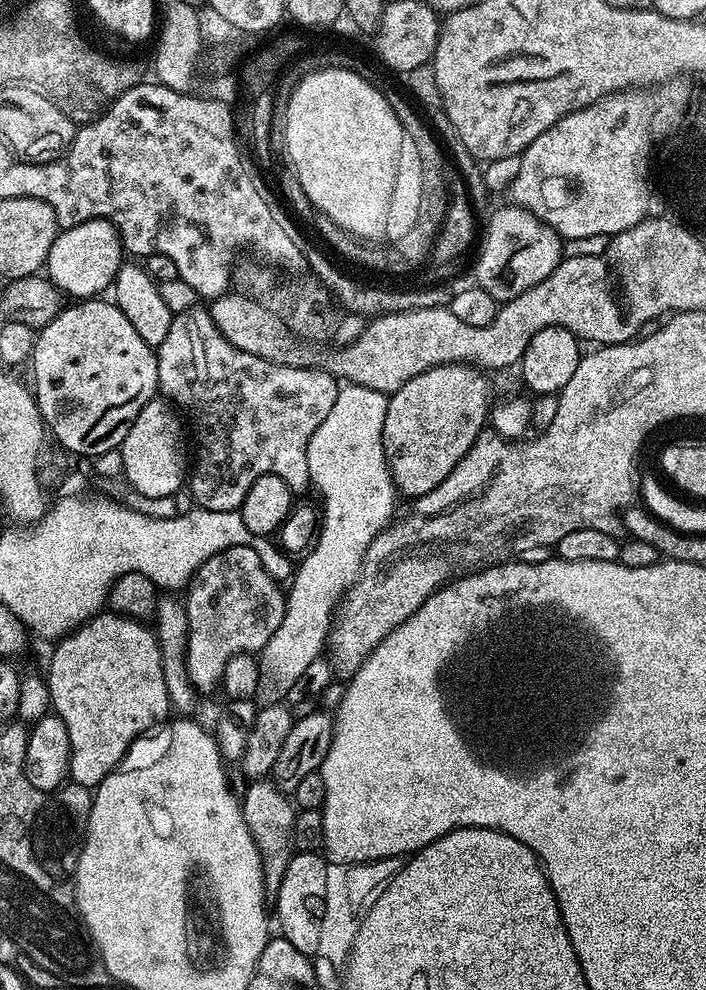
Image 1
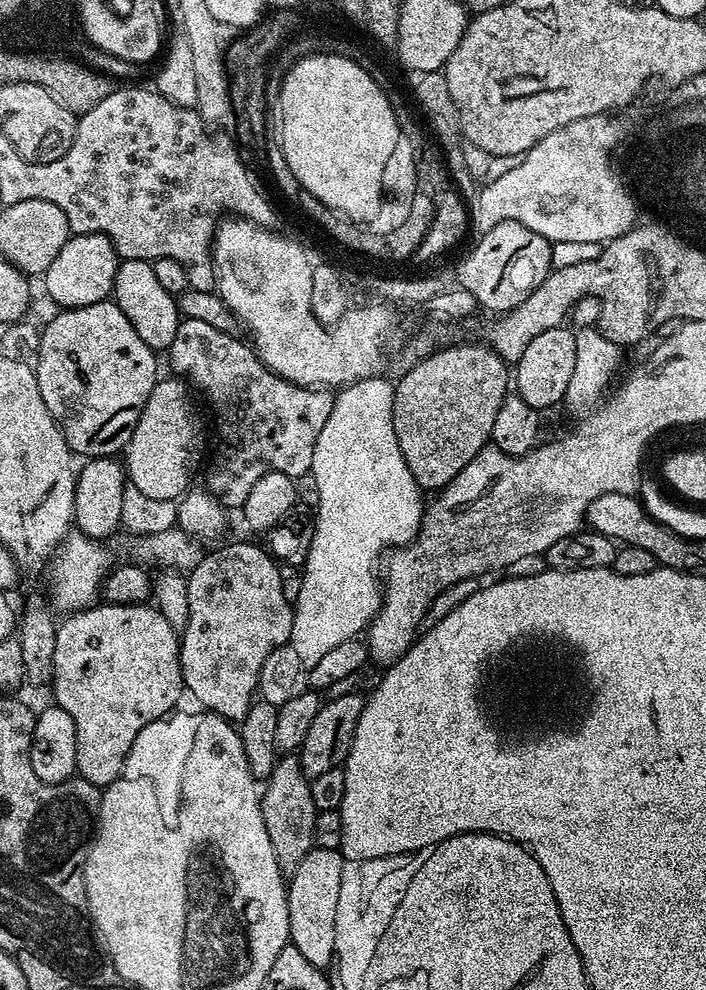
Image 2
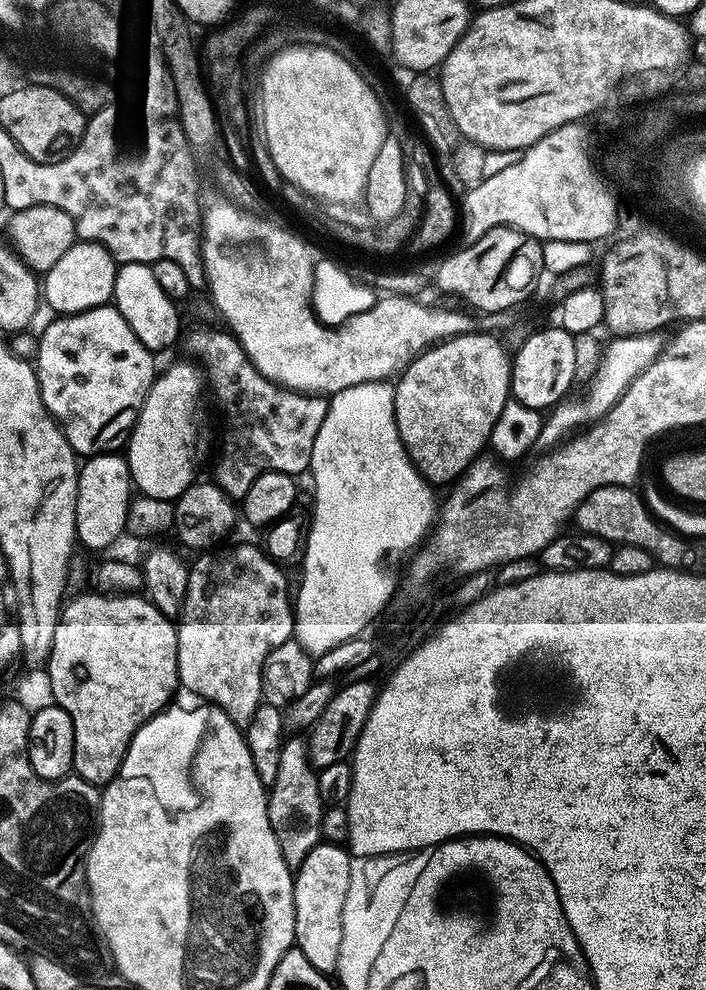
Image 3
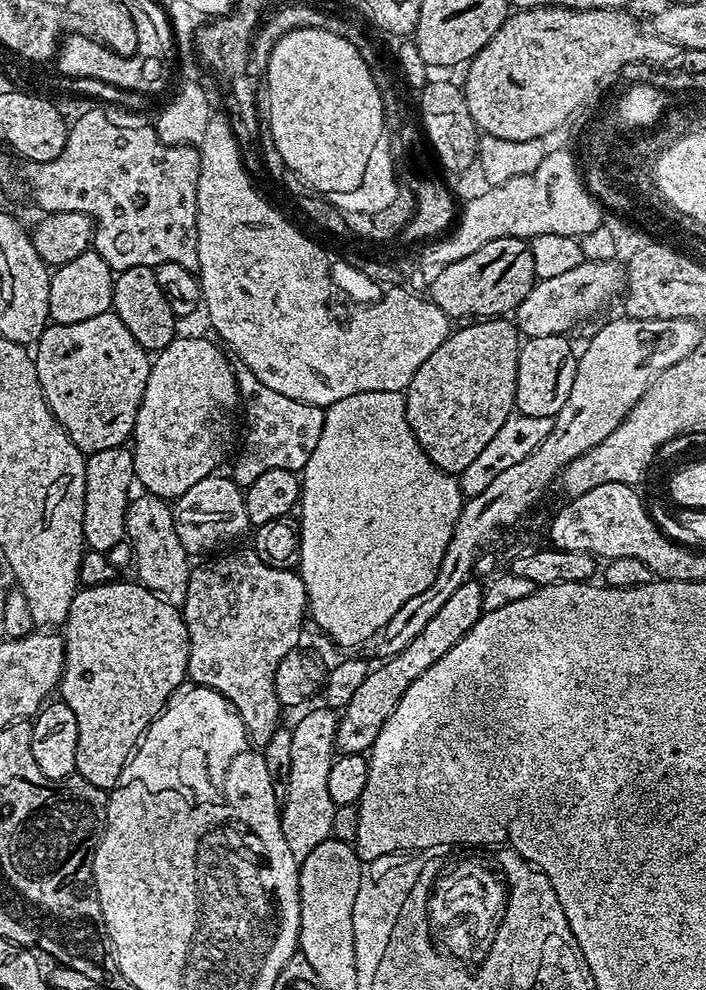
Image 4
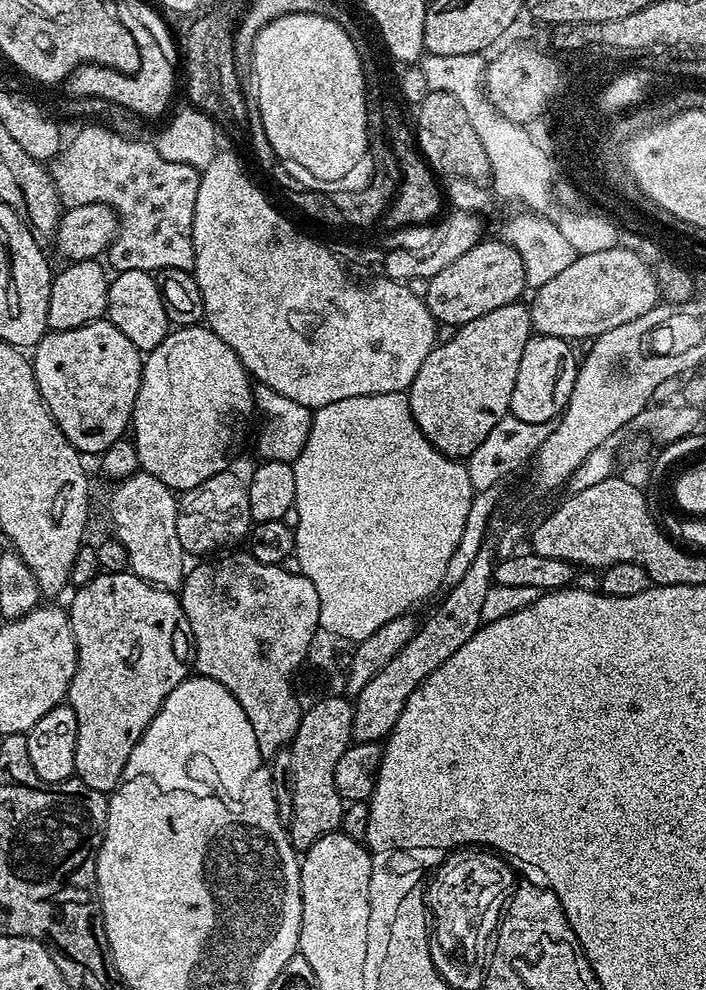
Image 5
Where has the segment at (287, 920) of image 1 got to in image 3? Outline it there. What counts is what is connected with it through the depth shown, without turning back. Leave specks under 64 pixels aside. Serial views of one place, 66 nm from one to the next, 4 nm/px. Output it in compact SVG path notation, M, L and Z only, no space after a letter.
M321 842L314 846L314 850L310 850L310 854L306 854L306 858L294 872L294 944L302 950L302 954L306 954L306 959L310 966L314 966L314 970L325 974L335 973L339 951L342 950L342 906L346 906L346 890L350 890L352 859L347 847Z

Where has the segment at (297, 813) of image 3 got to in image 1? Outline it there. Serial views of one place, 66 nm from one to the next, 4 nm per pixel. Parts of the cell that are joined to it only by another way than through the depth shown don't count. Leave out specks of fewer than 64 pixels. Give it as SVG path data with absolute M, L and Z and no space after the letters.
M253 779L248 785L250 786L245 790L244 796L242 792L246 826L258 846L258 854L262 858L264 886L269 893L274 894L282 882L282 874L286 874L286 866L290 862L290 858L294 855L294 833L298 808L290 799L289 793L283 787L273 783L271 779Z

